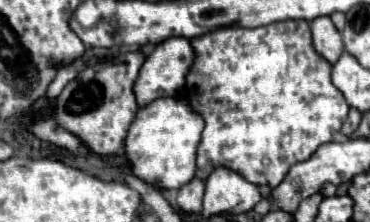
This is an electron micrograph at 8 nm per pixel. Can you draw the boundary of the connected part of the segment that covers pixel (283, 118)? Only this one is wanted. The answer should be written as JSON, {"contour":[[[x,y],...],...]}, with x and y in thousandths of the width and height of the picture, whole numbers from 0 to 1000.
{"contour":[[[757,95],[757,104],[714,113],[714,122],[697,122],[697,131],[584,131],[584,140],[568,140],[557,158],[546,158],[546,167],[519,176],[519,203],[524,203],[524,230],[530,230],[530,275],[524,275],[519,320],[508,338],[497,437],[514,446],[519,491],[546,509],[551,545],[557,545],[557,572],[551,572],[551,599],[546,599],[546,635],[541,635],[541,662],[535,662],[535,788],[530,797],[541,797],[541,806],[557,806],[573,779],[578,752],[600,743],[600,752],[643,770],[649,788],[659,788],[670,815],[681,815],[692,833],[746,842],[768,806],[768,788],[778,779],[778,761],[795,734],[838,716],[838,698],[865,653],[897,635],[897,599],[919,590],[924,545],[935,545],[935,527],[941,527],[941,491],[946,482],[941,482],[930,428],[903,392],[903,374],[892,356],[897,293],[870,248],[859,248],[849,203],[843,203],[843,158],[838,158],[832,95]]]}

